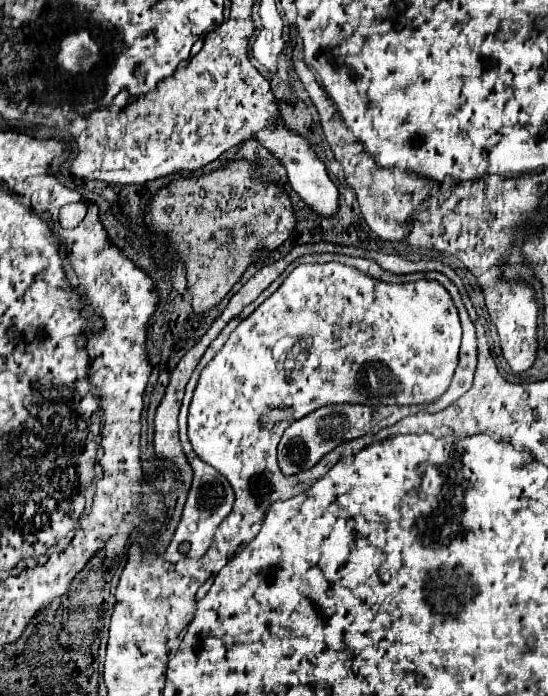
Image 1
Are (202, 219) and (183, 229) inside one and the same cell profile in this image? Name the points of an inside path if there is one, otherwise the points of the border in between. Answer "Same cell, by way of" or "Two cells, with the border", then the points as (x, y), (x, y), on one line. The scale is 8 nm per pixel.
Same cell, by way of (186, 226)

